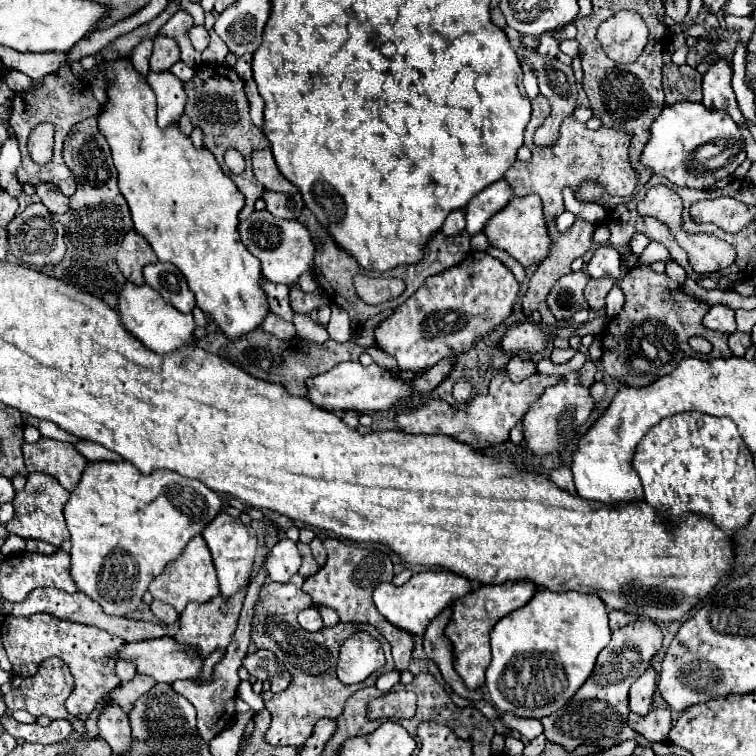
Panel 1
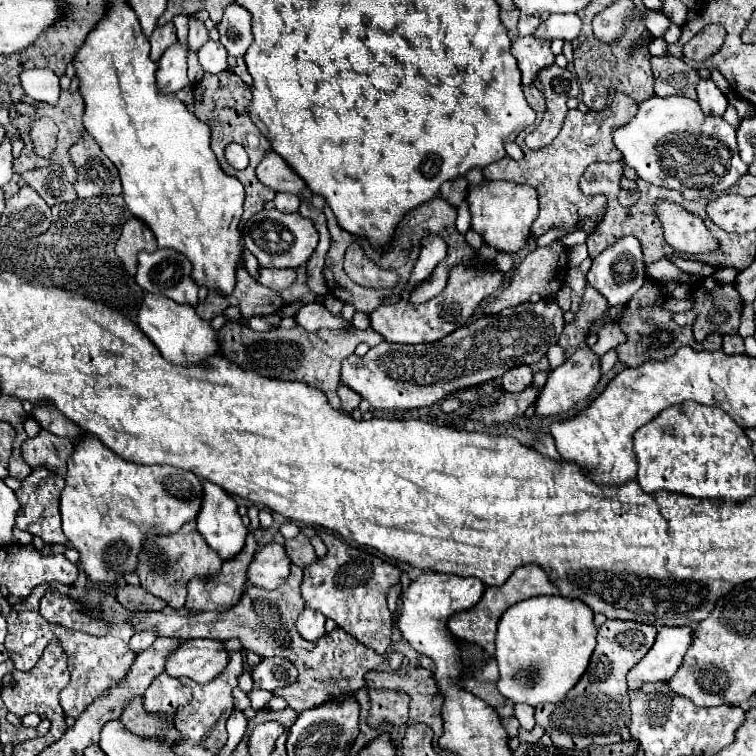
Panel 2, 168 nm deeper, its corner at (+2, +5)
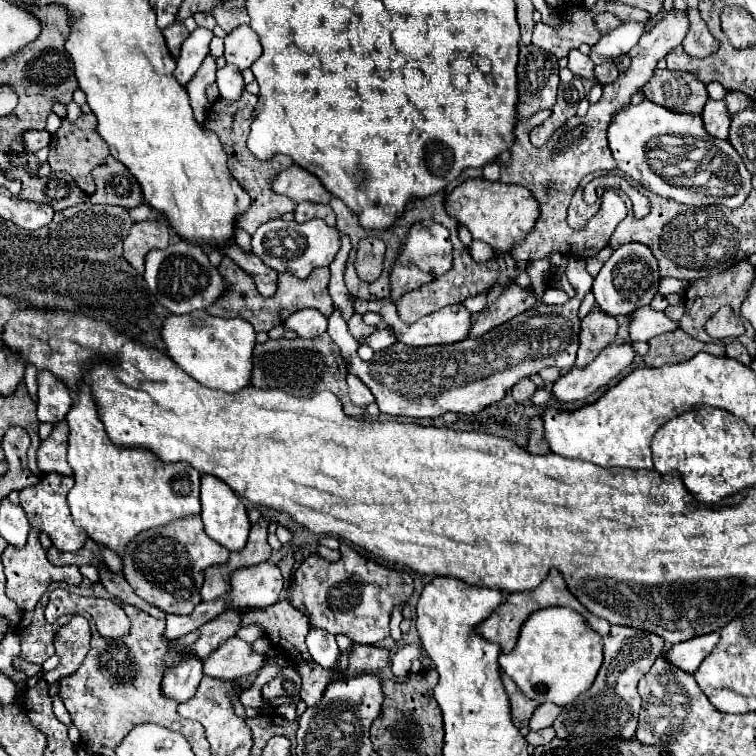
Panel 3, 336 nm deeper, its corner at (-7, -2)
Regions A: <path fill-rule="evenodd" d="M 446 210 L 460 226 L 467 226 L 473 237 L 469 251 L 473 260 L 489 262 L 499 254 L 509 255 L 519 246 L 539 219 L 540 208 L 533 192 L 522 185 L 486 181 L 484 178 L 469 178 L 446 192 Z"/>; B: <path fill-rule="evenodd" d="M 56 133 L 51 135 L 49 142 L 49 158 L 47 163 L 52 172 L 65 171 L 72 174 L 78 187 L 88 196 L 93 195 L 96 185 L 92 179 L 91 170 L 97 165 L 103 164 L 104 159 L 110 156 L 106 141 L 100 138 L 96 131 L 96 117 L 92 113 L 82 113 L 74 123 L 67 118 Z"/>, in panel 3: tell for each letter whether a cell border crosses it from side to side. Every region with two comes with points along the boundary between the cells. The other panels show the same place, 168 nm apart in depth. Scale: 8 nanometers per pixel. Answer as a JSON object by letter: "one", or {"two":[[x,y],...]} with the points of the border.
{"A":{"two":[[473,240],[483,240],[496,252]]},"B":"one"}

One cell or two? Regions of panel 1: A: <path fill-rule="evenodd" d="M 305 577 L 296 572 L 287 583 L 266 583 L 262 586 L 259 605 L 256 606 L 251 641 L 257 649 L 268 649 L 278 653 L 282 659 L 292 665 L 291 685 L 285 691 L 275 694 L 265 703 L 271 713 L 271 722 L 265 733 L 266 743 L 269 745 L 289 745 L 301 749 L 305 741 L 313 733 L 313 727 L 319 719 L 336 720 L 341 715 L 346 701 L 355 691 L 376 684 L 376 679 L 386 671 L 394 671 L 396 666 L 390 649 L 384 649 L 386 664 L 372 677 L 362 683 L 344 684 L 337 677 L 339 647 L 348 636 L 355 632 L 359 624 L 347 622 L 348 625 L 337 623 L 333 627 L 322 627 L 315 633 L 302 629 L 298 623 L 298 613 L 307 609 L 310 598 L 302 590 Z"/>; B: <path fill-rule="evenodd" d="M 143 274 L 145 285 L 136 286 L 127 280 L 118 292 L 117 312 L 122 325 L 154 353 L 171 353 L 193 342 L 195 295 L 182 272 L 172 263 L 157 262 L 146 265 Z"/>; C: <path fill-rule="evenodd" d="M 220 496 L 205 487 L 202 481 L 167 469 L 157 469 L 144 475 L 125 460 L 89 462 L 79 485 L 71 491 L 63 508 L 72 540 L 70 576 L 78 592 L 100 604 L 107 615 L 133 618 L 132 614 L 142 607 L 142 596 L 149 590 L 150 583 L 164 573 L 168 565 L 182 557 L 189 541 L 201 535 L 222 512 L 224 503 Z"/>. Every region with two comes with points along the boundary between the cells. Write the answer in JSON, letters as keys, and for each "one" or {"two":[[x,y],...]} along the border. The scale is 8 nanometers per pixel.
{"A":"one","B":{"two":[[145,284],[149,284],[168,303],[181,312],[191,314]]},"C":"one"}

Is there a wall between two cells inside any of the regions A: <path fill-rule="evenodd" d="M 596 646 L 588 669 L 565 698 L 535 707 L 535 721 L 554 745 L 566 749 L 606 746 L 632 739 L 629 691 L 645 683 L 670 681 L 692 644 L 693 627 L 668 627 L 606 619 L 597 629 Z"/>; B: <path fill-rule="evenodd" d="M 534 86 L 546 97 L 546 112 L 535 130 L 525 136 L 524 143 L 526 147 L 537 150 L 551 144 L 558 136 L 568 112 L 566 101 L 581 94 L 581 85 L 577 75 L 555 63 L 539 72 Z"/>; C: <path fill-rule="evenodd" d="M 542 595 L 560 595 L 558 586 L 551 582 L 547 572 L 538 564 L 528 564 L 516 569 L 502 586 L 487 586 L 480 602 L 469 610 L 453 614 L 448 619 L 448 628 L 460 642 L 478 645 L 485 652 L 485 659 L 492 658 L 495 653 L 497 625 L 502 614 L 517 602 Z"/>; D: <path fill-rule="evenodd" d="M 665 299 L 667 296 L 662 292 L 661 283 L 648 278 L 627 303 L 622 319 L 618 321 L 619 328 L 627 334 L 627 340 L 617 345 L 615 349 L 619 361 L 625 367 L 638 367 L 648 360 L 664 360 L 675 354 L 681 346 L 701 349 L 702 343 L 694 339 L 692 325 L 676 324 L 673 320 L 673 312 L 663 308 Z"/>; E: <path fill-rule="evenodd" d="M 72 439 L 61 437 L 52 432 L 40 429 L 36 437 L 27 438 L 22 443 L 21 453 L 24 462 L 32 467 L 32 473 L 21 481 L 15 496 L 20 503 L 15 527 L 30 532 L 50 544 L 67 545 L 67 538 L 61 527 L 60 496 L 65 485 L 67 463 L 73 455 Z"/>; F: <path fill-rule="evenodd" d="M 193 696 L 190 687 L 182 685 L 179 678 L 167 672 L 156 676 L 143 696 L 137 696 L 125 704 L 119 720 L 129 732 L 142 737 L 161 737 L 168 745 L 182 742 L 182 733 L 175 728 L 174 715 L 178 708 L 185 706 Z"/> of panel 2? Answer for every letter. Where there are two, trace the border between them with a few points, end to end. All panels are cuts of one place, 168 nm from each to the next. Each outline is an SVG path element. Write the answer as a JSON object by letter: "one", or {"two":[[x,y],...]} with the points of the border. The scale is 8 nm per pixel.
{"A":{"two":[[657,627],[652,645],[627,672],[626,683],[630,689]]},"B":"one","C":"one","D":"one","E":{"two":[[32,469],[43,466],[64,477]]},"F":{"two":[[143,696],[142,703],[148,711],[172,717]]}}

